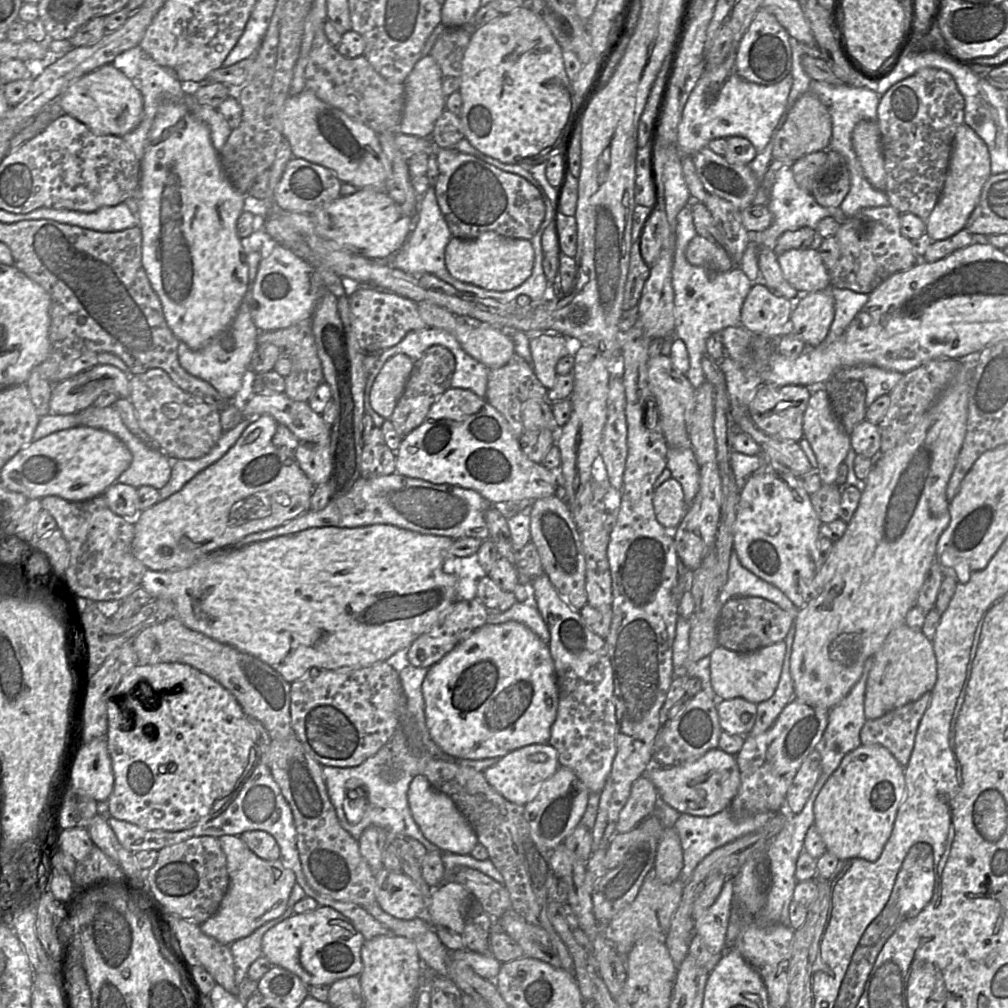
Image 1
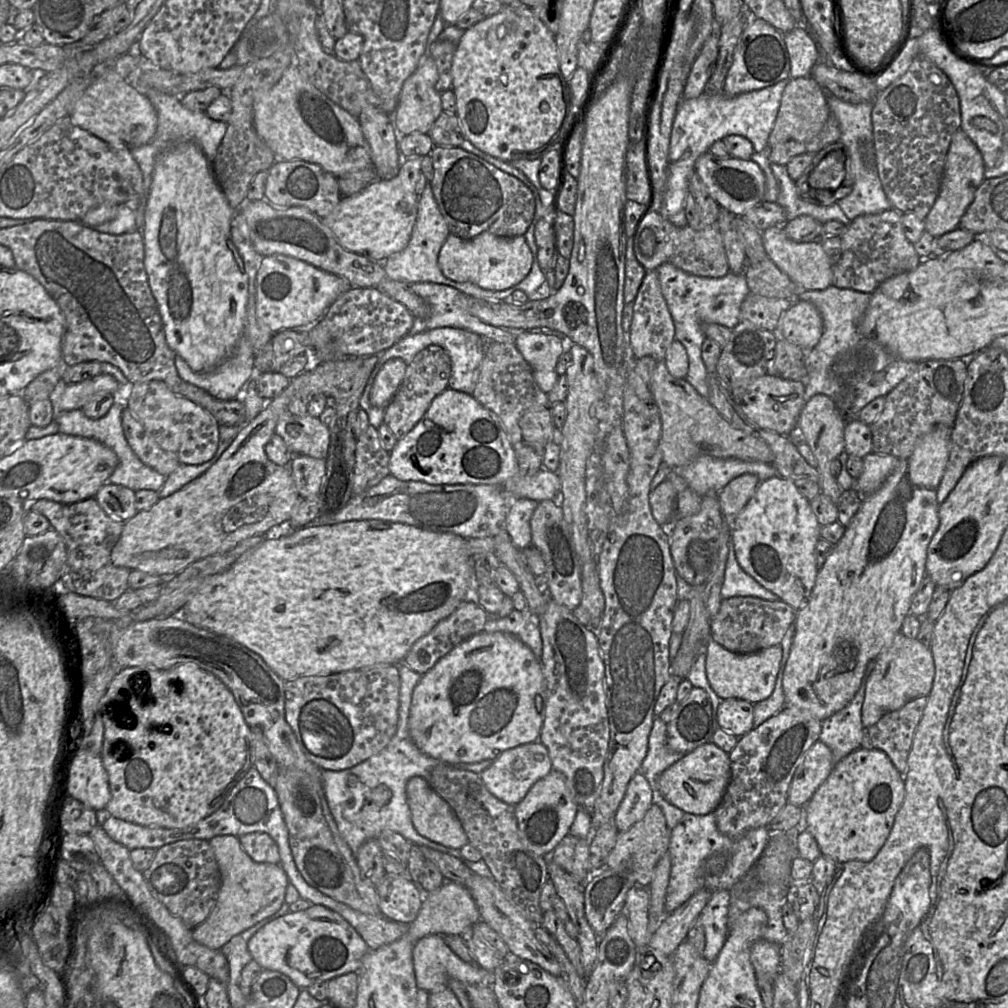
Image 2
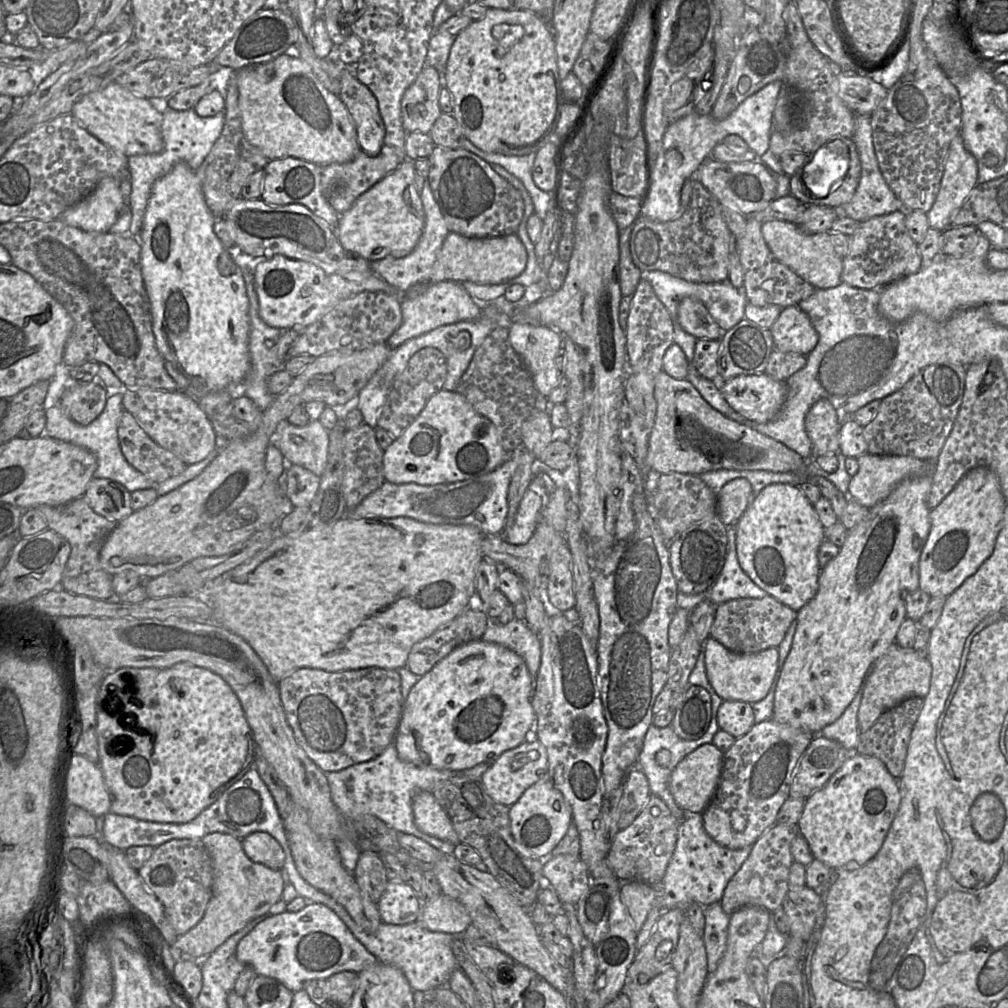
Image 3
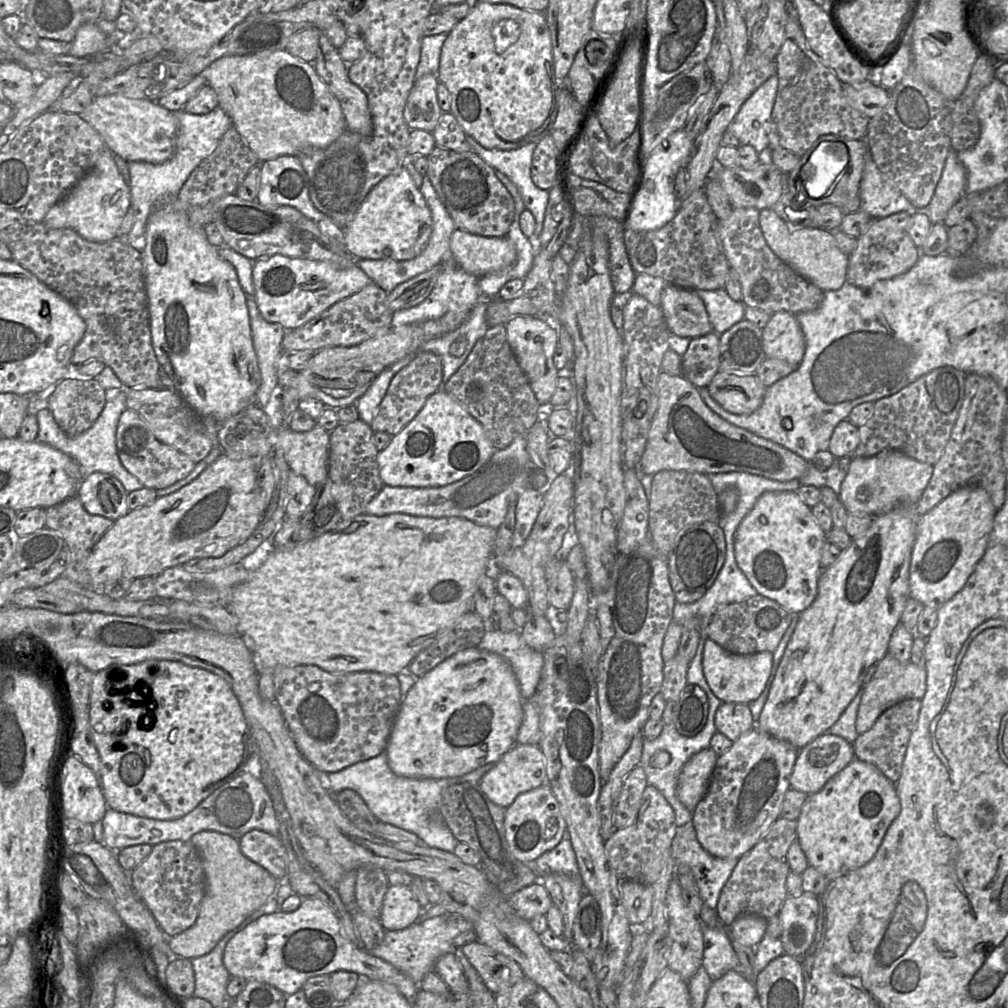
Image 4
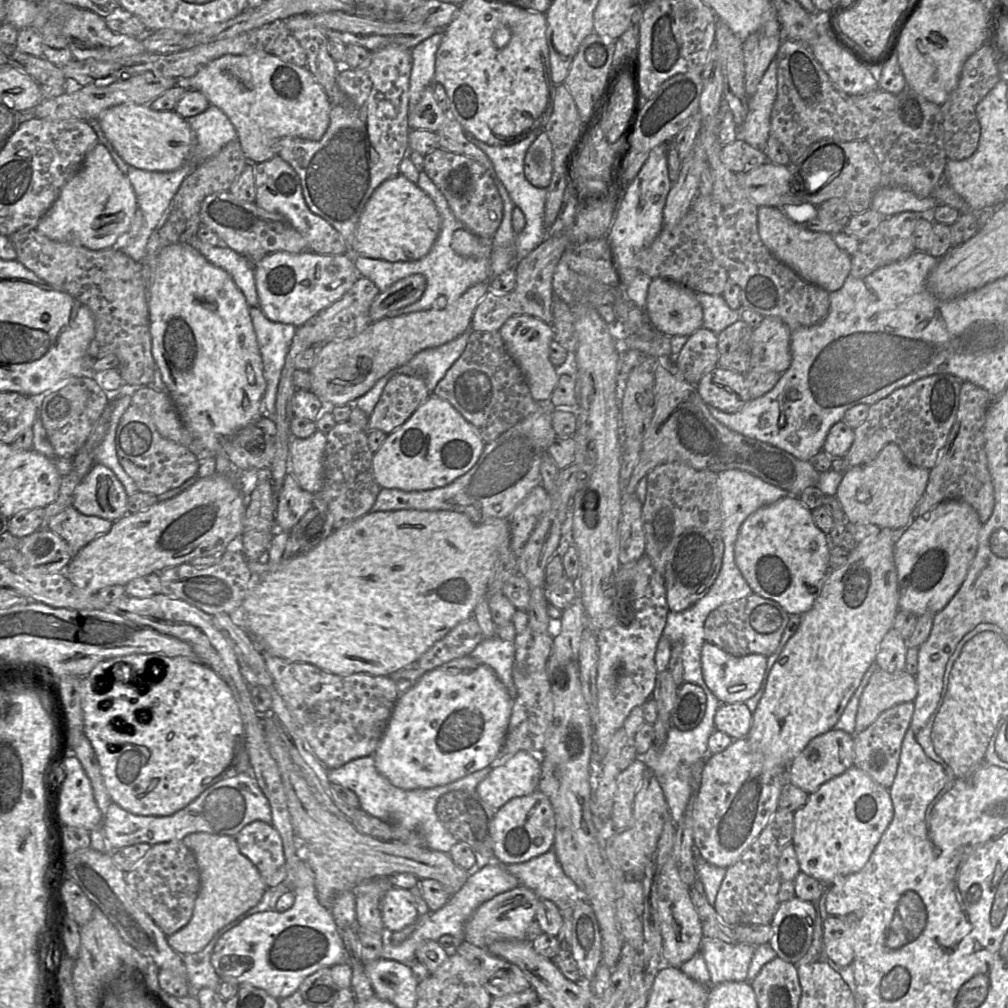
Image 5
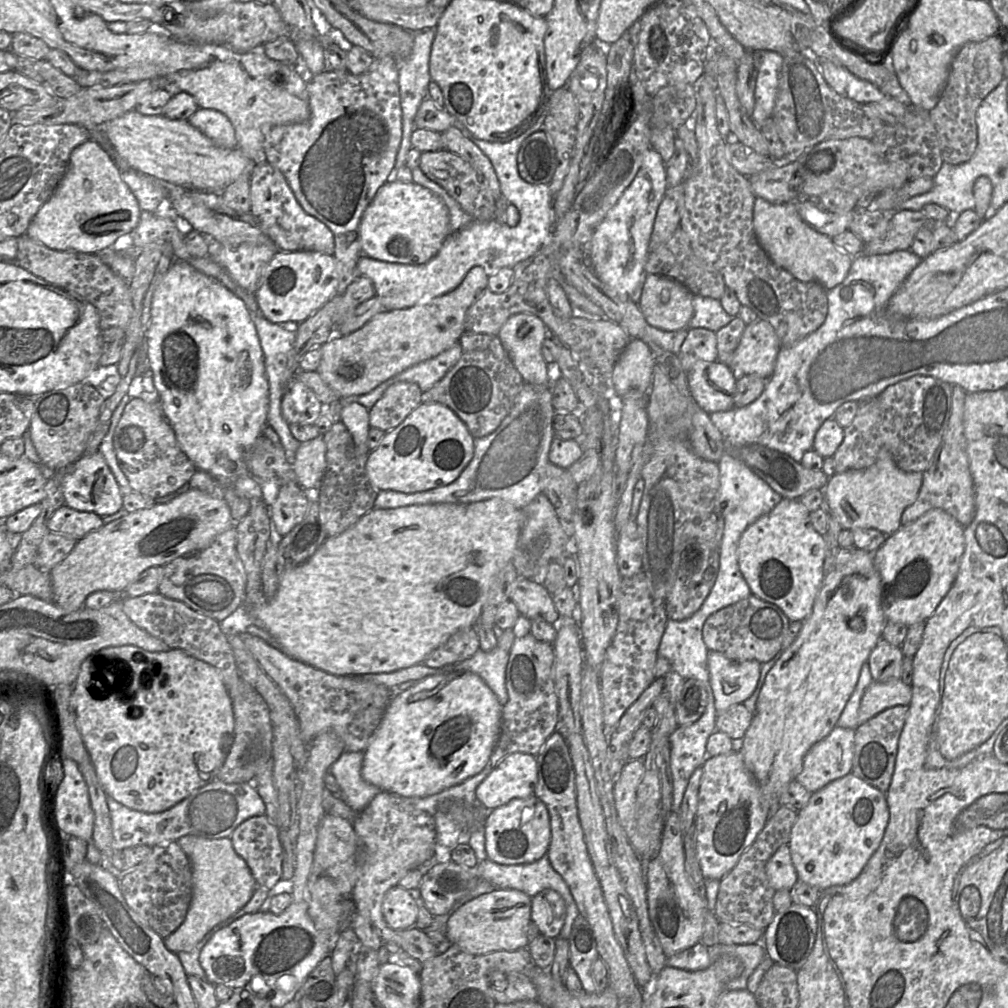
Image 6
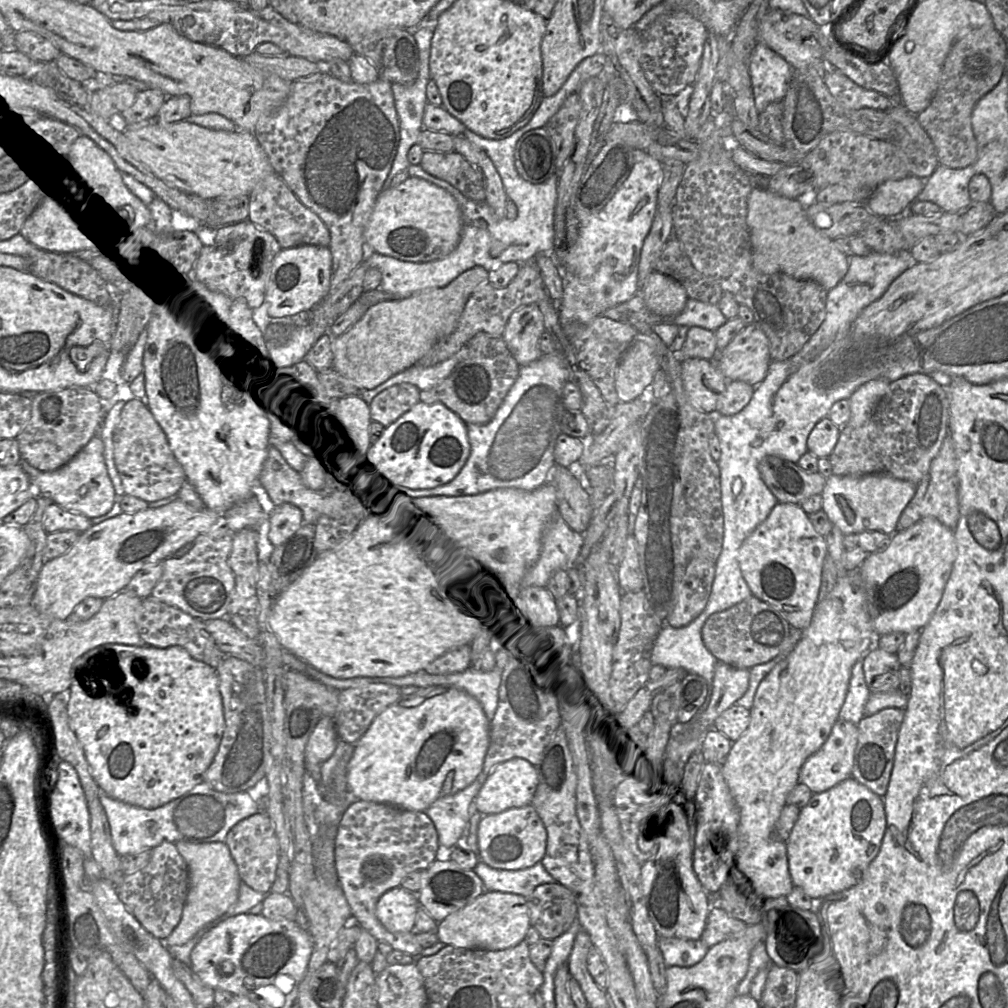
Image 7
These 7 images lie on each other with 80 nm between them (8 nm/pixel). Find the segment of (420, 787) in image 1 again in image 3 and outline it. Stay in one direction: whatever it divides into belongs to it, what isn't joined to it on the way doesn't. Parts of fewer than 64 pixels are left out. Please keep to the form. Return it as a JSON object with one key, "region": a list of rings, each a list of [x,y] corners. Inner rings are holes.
{"region":[[[416,792],[412,808],[415,824],[420,831],[454,845],[460,843],[447,813],[432,792]]]}

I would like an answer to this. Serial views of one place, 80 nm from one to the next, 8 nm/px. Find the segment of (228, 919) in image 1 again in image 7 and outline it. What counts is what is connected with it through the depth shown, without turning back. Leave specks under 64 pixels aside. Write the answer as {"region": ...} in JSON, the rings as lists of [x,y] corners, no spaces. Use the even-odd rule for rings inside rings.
{"region":[[[178,841],[176,847],[188,866],[188,891],[179,923],[164,939],[167,947],[183,945],[203,926],[224,914],[238,898],[241,879],[226,842]]]}

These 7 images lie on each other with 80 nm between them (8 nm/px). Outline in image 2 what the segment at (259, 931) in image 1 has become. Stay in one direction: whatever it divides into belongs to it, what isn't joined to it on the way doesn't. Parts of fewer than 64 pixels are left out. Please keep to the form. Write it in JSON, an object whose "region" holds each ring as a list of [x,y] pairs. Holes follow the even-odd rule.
{"region":[[[284,902],[277,912],[264,918],[243,932],[233,936],[219,949],[228,962],[229,983],[238,985],[242,969],[252,960],[252,957],[247,949],[249,939],[264,925],[289,912],[289,905]]]}

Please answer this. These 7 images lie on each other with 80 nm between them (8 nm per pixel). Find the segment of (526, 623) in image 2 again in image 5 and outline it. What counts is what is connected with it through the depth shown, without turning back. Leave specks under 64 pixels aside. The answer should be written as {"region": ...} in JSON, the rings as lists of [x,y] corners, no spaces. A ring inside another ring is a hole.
{"region":[[[497,635],[484,638],[469,655],[490,666],[505,686],[511,699],[513,701],[516,699],[517,690],[512,679],[512,666],[515,658],[514,641],[502,640]]]}

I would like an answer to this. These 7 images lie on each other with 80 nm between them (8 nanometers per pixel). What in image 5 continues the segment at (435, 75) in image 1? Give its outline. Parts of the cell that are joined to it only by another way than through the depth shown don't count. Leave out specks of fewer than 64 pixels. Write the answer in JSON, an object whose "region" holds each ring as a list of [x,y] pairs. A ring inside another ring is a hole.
{"region":[[[428,86],[419,102],[409,110],[408,125],[410,130],[430,130],[437,132],[446,121],[446,112],[438,105],[433,86]]]}

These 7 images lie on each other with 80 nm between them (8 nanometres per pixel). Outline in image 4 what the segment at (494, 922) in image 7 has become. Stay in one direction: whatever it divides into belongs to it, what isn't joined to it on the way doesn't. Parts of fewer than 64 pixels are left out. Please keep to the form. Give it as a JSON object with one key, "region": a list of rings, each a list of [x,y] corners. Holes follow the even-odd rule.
{"region":[[[532,884],[509,896],[509,902],[516,913],[530,921],[537,915],[545,915],[554,905],[545,887]]]}

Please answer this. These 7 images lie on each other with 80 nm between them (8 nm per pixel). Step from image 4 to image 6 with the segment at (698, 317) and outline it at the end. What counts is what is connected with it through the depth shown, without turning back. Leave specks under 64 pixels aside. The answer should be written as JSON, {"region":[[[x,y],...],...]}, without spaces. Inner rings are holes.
{"region":[[[646,274],[639,307],[649,325],[663,331],[688,330],[693,317],[693,294],[678,281]]]}

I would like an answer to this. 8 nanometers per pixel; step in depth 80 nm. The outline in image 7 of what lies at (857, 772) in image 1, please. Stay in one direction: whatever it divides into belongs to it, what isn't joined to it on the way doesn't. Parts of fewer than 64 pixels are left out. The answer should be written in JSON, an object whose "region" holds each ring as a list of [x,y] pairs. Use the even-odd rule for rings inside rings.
{"region":[[[853,777],[820,793],[814,793],[800,814],[786,841],[789,871],[794,887],[802,889],[812,899],[846,890],[862,880],[869,864],[877,856],[886,829],[883,799]]]}

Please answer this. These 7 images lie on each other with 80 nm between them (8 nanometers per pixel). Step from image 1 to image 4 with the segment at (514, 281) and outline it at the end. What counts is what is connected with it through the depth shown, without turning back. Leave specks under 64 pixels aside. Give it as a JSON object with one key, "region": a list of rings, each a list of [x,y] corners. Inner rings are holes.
{"region":[[[458,229],[452,234],[450,249],[461,268],[478,278],[506,270],[517,258],[507,237],[485,237]],[[435,266],[401,283],[388,294],[386,306],[391,312],[396,312],[419,305],[429,296],[440,274],[441,267]]]}

